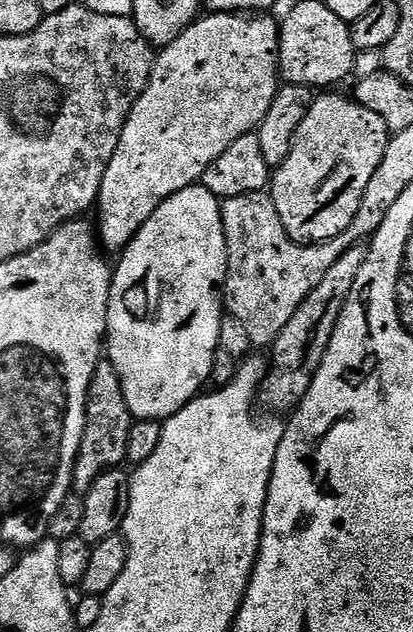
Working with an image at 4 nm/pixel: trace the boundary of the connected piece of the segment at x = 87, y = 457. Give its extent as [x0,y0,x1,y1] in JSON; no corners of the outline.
[74,360,134,491]

